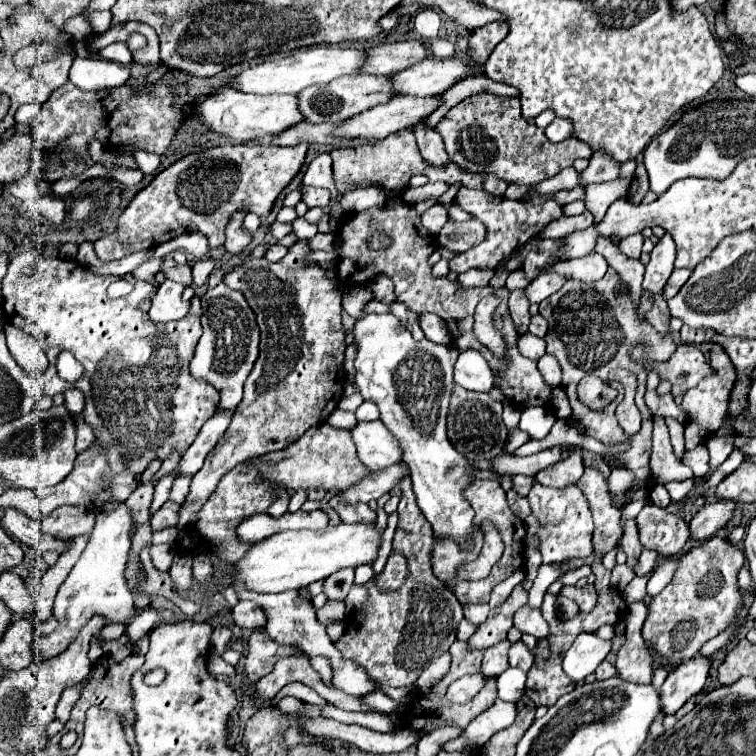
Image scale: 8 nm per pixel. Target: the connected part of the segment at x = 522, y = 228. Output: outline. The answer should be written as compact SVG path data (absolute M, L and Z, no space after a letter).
M462 186L458 190L454 200L464 212L482 220L488 228L488 238L480 246L450 260L450 270L456 270L456 272L466 272L470 268L496 268L504 260L504 256L510 256L514 250L524 246L530 238L540 234L540 230L548 222L562 216L562 206L556 204L554 200L548 200L540 206L534 206L526 200L508 200L508 198L492 196L484 190L474 190L474 188L466 188L466 186Z

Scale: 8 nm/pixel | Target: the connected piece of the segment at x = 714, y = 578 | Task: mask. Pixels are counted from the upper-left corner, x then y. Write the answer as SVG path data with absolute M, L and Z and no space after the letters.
M712 536L680 556L674 578L650 604L642 628L644 640L648 640L654 650L668 660L690 660L704 642L726 630L742 608L742 594L736 582L742 564L742 550L722 536Z

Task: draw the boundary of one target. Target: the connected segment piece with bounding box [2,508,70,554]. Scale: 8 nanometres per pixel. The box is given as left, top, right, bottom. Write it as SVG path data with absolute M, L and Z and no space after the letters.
M8 508L4 510L4 518L2 518L2 528L16 540L30 544L34 550L38 550L40 554L56 550L58 554L64 552L64 548L68 548L70 540L56 540L54 536L48 536L40 530L40 524L30 520L28 516L22 516L18 510Z

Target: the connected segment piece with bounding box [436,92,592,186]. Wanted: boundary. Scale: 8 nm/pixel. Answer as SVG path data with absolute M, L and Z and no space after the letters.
M478 92L448 110L438 122L436 132L440 132L454 164L470 172L488 172L514 184L534 186L572 166L576 158L592 156L588 144L574 138L552 144L542 128L538 130L522 118L518 98L502 98L488 92Z

